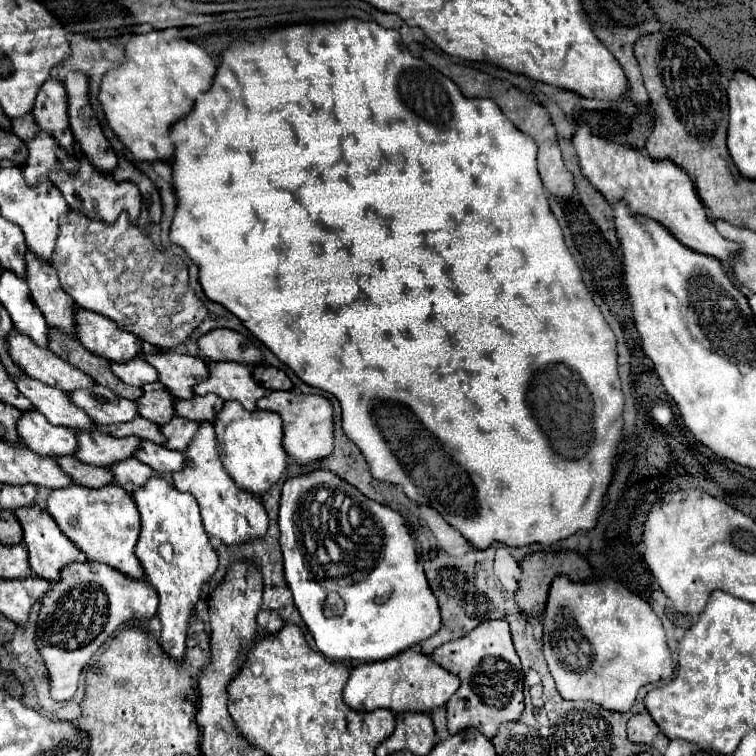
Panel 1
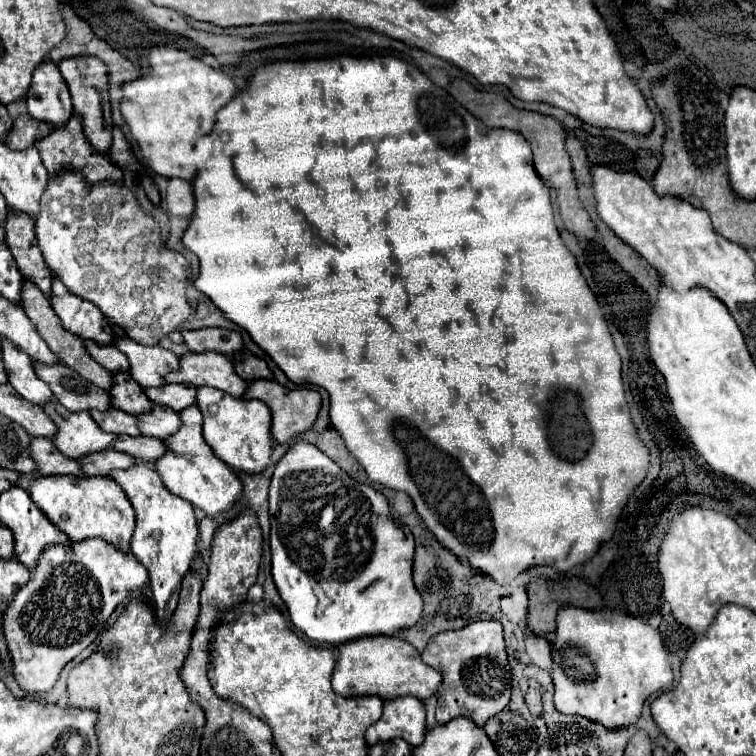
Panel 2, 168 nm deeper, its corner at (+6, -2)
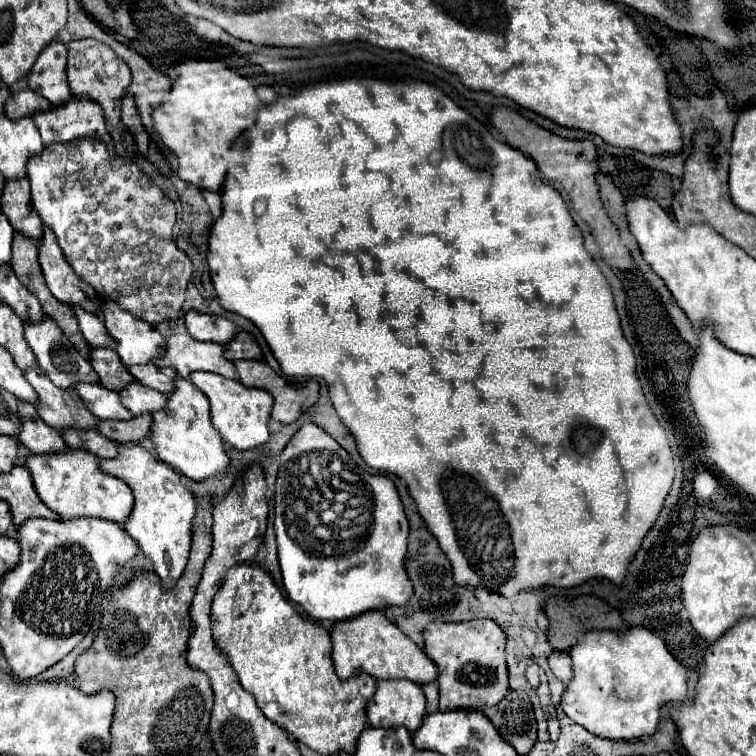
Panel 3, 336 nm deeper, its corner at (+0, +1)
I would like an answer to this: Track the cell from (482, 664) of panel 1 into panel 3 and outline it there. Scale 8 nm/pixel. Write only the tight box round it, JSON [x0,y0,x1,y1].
[425,619,509,711]

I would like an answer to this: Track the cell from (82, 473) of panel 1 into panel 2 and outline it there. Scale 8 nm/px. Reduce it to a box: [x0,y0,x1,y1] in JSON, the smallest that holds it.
[31,438,83,476]

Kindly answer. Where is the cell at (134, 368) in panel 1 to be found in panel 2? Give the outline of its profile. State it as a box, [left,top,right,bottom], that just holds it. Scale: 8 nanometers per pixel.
[85,342,129,372]

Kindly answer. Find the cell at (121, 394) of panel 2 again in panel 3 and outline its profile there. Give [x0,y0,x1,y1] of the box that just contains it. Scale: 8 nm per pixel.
[91,351,135,393]

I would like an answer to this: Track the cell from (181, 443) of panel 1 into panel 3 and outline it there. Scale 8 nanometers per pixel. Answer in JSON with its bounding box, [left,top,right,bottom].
[119,383,167,415]

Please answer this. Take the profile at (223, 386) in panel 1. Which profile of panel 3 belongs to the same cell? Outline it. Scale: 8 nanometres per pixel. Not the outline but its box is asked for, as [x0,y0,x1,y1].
[153,335,239,381]

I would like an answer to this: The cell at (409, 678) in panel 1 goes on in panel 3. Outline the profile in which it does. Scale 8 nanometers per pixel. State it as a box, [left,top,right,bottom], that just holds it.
[331,611,437,685]

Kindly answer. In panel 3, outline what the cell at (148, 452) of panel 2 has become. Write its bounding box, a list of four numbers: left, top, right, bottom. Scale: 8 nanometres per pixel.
[101,415,153,443]

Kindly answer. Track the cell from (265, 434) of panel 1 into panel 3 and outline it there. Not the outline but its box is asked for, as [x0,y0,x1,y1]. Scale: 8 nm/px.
[191,371,273,451]

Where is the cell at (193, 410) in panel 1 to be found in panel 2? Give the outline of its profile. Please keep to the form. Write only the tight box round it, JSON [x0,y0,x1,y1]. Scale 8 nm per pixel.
[143,384,195,412]

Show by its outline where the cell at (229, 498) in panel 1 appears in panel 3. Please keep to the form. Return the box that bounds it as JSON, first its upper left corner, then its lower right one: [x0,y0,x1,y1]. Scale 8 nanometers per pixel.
[151,379,231,483]

